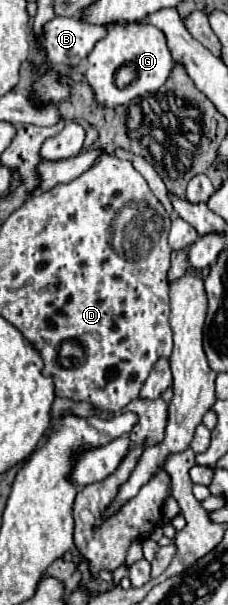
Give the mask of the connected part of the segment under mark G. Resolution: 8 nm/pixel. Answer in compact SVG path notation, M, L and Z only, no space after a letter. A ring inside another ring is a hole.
M135 21L111 27L107 35L97 41L87 57L85 79L95 91L95 99L103 107L119 107L135 97L153 93L163 87L171 75L173 63L175 61L171 57L163 31L159 31L155 25Z

